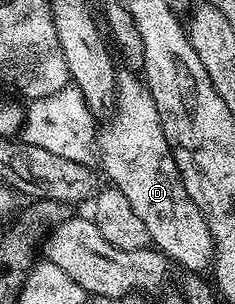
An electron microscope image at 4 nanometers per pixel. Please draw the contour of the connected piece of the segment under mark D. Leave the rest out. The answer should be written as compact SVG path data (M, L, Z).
M124 70L116 77L116 103L111 116L107 117L105 126L98 136L98 164L103 175L109 176L111 187L126 194L126 202L134 209L134 214L142 218L148 231L148 239L159 248L173 265L181 264L188 272L204 272L213 267L214 249L210 226L206 226L206 218L198 206L186 194L186 186L180 177L178 166L174 162L174 154L166 142L166 134L162 130L162 118L156 109L154 98L150 94L147 83L135 71Z

